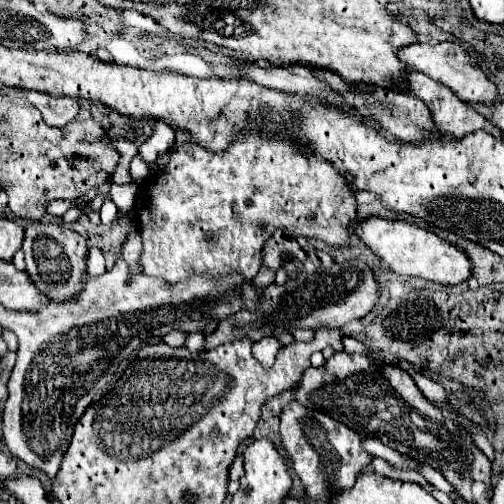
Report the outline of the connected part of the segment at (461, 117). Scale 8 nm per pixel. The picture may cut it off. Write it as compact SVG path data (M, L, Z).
M411 70L409 74L405 74L405 82L407 82L407 88L409 88L409 94L423 100L433 116L433 122L435 122L435 128L441 130L443 134L453 134L453 136L465 136L469 132L475 132L475 130L485 130L489 132L491 136L497 136L499 138L499 128L493 126L489 120L485 120L479 112L475 112L469 104L461 102L447 86L441 86L441 82L433 82L431 78L427 78L425 74L417 72L417 70Z

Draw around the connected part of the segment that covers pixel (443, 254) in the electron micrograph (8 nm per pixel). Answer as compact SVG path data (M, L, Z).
M371 216L355 226L355 234L391 272L395 272L401 278L415 276L439 284L461 284L471 274L471 264L463 250L439 238L437 234L419 228L417 224Z

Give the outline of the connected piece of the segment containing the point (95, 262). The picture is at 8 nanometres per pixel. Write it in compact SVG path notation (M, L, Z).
M99 248L89 250L87 270L89 270L89 276L99 276L105 272L105 258L103 258L103 252Z

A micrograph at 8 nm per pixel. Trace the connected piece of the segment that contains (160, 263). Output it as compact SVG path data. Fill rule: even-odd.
M259 132L239 134L223 154L211 154L191 140L169 152L167 166L155 170L155 164L149 164L149 168L153 172L151 184L143 188L135 204L137 226L143 238L141 266L147 276L163 278L167 284L195 274L223 278L231 270L247 280L255 278L261 268L261 246L277 228L285 228L293 236L319 238L333 246L345 246L349 240L347 226L355 220L351 184L331 164L317 160L305 150L295 150L289 138Z

